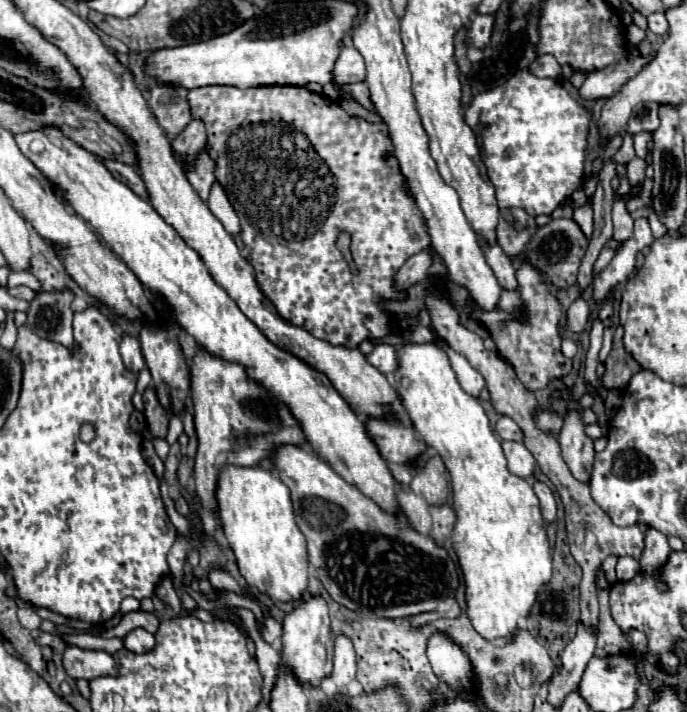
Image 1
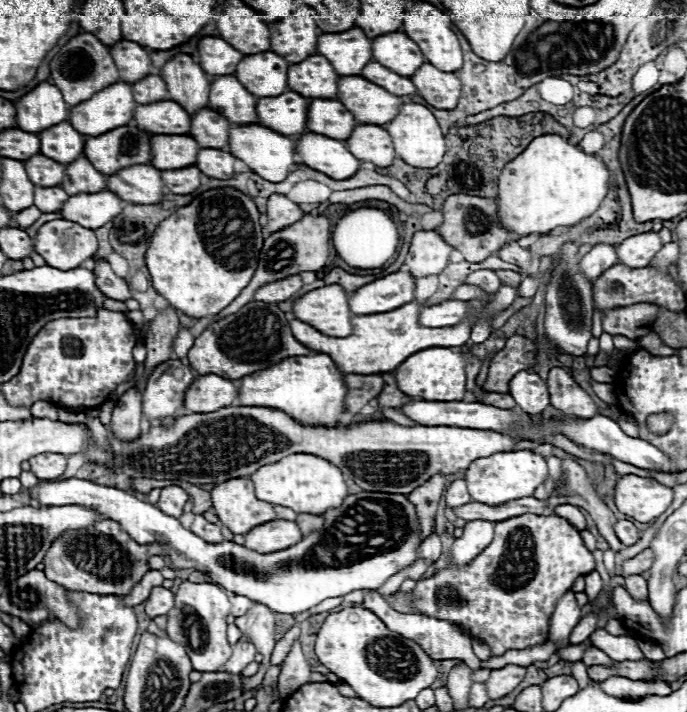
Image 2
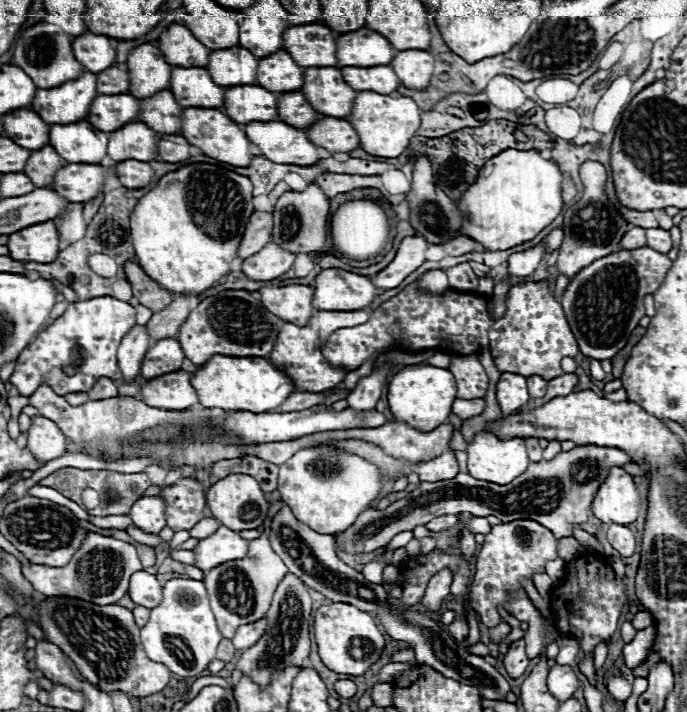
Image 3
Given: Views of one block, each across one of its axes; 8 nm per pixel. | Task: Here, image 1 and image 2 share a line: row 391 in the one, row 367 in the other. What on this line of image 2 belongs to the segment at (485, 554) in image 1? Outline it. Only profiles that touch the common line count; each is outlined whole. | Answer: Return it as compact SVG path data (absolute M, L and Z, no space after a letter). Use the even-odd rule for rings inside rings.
M428 348L412 354L396 368L396 384L404 394L420 400L432 402L462 400L466 392L466 374L460 348Z

